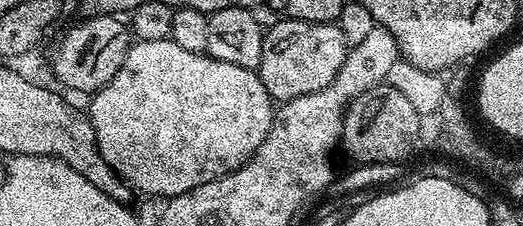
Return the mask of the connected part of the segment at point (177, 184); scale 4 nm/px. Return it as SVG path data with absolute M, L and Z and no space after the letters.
M172 39L156 40L155 42L137 40L130 43L127 58L123 58L123 66L119 66L119 74L115 74L115 78L111 78L111 82L107 86L92 93L90 100L93 101L90 102L89 108L87 107L87 115L93 124L97 149L103 154L107 166L114 168L129 183L130 188L138 193L146 192L149 196L165 196L164 198L172 198L189 192L195 186L203 186L203 182L218 180L219 177L227 175L228 172L239 170L248 160L252 160L253 152L259 150L259 146L271 130L275 111L275 101L264 89L263 82L254 69L231 66L231 62L219 62L200 52L185 50L183 46L177 45Z

